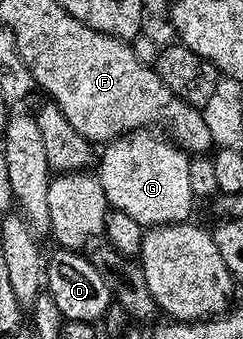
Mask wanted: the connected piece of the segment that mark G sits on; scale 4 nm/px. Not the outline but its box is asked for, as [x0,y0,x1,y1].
[96,130,196,229]

